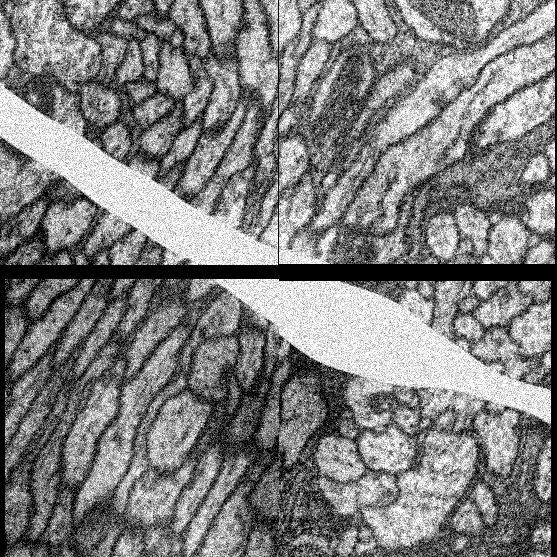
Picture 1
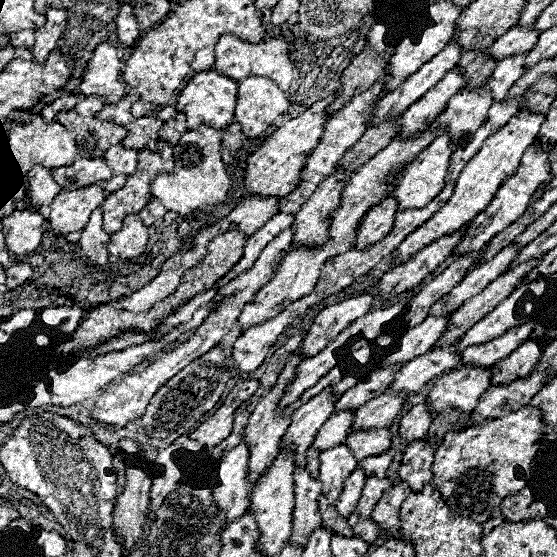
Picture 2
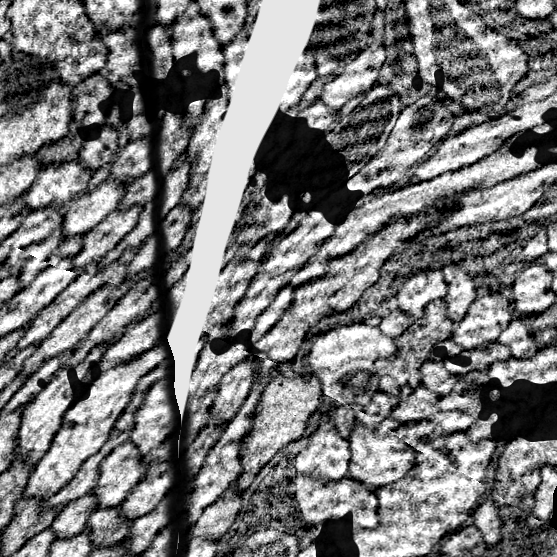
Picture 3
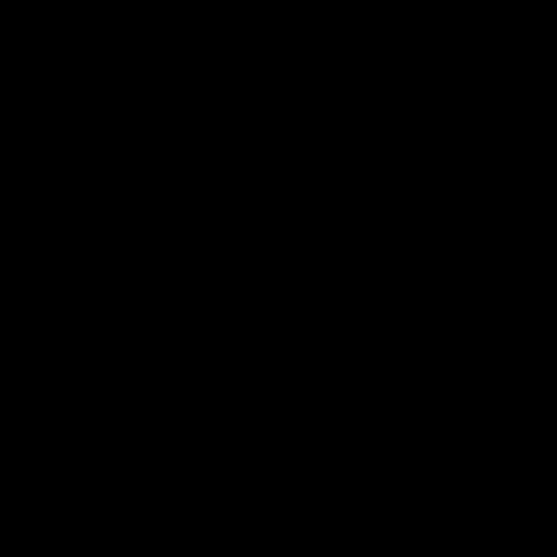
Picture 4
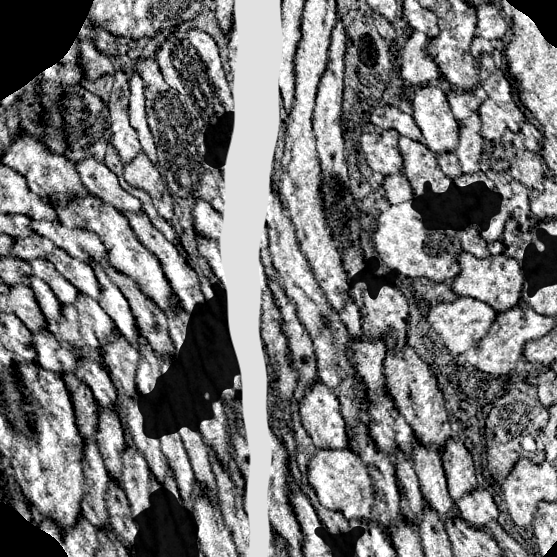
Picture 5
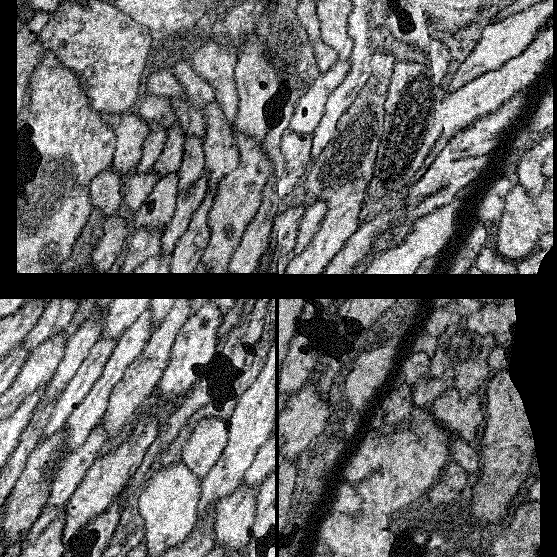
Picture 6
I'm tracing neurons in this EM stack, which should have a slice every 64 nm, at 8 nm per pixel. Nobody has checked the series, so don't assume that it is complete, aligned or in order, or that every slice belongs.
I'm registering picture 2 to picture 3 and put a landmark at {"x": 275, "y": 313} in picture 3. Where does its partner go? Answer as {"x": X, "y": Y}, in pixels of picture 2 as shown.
{"x": 260, "y": 237}

